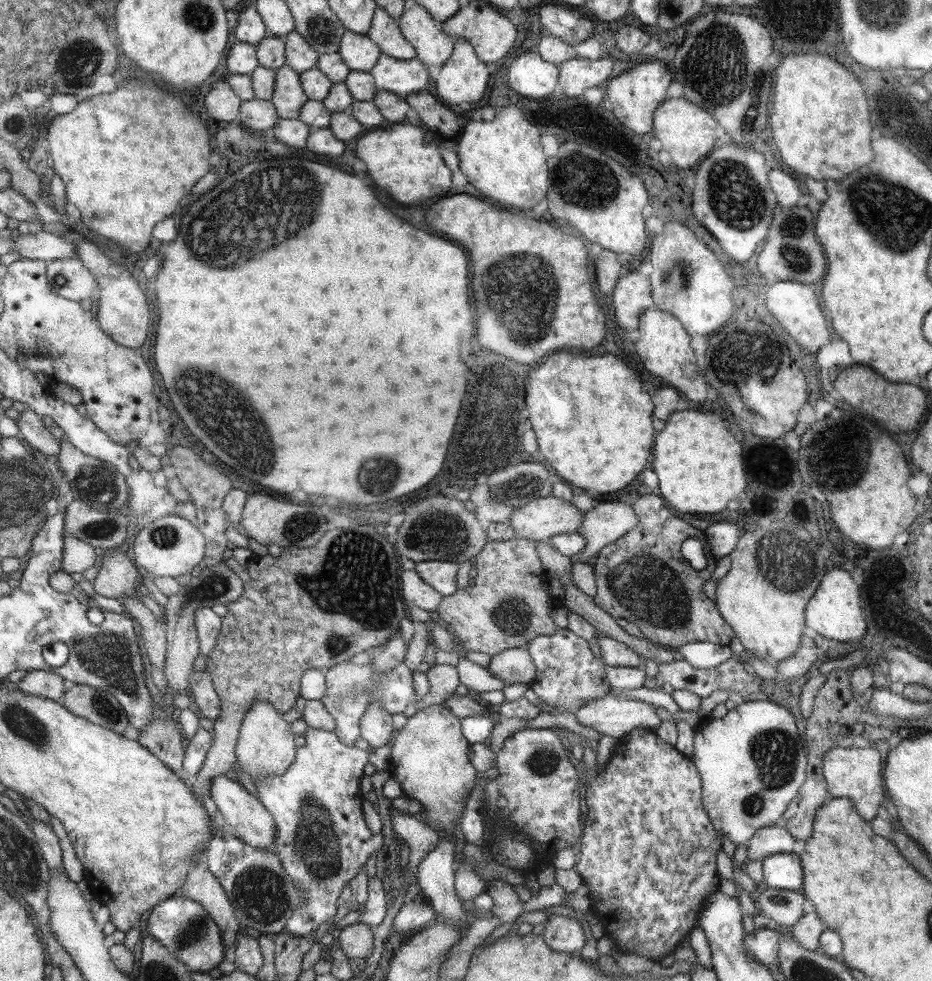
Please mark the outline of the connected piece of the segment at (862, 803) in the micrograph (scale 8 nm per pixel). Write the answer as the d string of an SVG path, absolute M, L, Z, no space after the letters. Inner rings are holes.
M834 747L824 755L824 778L827 782L828 792L833 798L852 798L864 819L872 821L876 816L878 806L884 802L884 783L882 772L882 758L880 752L872 747L868 748L842 748Z

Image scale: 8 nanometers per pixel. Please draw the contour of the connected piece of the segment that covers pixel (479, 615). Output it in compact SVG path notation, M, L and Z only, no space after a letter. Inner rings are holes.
M520 536L502 542L488 540L483 552L476 555L476 570L478 576L474 584L459 593L443 597L435 613L438 621L454 628L466 652L481 652L494 657L507 649L525 648L530 640L538 636L553 636L556 633L558 627L549 616L548 609L558 604L558 600L546 593L549 577L539 557L537 542Z

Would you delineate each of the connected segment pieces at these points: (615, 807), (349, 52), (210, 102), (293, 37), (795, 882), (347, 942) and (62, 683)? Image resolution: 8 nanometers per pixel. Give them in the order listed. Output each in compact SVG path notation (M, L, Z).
M638 728L618 739L606 771L587 786L584 800L586 800L588 812L584 821L583 838L580 840L580 860L578 860L574 869L580 873L586 888L589 888L588 894L591 904L589 913L596 916L602 923L605 935L609 935L610 940L614 940L618 951L630 954L630 956L632 954L644 956L644 958L657 963L660 958L668 956L668 953L675 952L684 938L689 937L698 924L698 916L704 908L704 898L714 894L718 890L718 882L720 882L718 870L716 870L716 854L718 854L718 850L722 850L722 842L718 838L718 831L714 830L714 823L708 820L707 810L703 805L702 776L697 771L693 761L680 753L676 746L662 741L657 733L646 728Z
M346 31L338 53L351 71L370 72L383 55L380 47L367 34Z
M219 80L211 85L206 96L206 108L214 120L234 120L239 117L240 106L241 101L227 80Z
M292 30L284 36L285 64L299 73L317 66L320 54L312 48L299 32Z
M794 852L770 854L763 859L764 886L780 890L798 891L802 886L802 868L800 858Z
M362 922L344 927L340 932L340 948L347 957L368 958L374 948L374 928Z
M47 670L30 671L20 682L20 688L29 695L40 695L63 704L66 702L69 686L64 675Z

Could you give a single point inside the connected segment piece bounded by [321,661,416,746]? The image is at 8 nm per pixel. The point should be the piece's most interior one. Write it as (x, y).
(351, 688)

